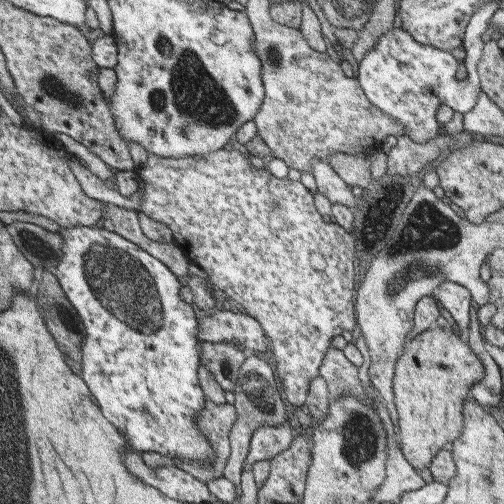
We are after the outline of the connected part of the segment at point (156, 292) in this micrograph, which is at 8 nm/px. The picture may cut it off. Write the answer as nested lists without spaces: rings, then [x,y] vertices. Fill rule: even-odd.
[[[72,226],[71,228],[60,228],[58,231],[62,238],[62,250],[60,250],[60,258],[56,262],[56,267],[51,270],[58,280],[62,291],[73,304],[76,311],[79,312],[81,320],[85,320],[85,352],[81,352],[81,378],[83,378],[88,390],[97,400],[98,407],[101,412],[105,412],[105,416],[109,416],[109,420],[113,420],[113,424],[117,424],[117,428],[121,428],[121,432],[125,432],[127,442],[133,450],[139,454],[142,452],[158,452],[166,461],[175,459],[183,459],[185,461],[201,461],[208,463],[212,460],[213,451],[209,446],[208,440],[200,433],[200,428],[196,425],[196,416],[200,414],[200,410],[204,407],[204,391],[200,387],[197,380],[197,348],[195,348],[195,332],[198,329],[198,322],[195,322],[195,314],[191,310],[189,304],[185,304],[177,292],[181,286],[175,280],[175,275],[156,258],[141,250],[136,244],[125,240],[122,236],[109,232],[102,228],[85,228],[84,226]]]

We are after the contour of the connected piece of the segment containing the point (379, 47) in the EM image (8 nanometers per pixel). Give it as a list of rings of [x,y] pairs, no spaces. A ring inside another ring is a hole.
[[[392,27],[390,32],[383,33],[377,45],[363,54],[358,63],[356,78],[365,98],[393,122],[401,124],[405,128],[403,135],[413,142],[421,143],[435,136],[437,120],[433,120],[433,110],[437,110],[437,106],[445,104],[461,115],[475,106],[476,95],[465,92],[461,82],[455,80],[455,58],[428,44],[419,44],[401,27]]]

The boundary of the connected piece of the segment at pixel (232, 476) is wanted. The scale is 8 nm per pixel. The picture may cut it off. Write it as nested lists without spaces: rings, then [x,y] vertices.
[[[247,354],[243,364],[239,367],[238,377],[231,390],[234,394],[234,409],[237,413],[232,427],[228,432],[229,456],[224,463],[222,476],[239,490],[240,474],[244,458],[247,456],[249,441],[254,430],[260,426],[277,426],[286,422],[287,410],[279,397],[277,382],[273,376],[273,368],[268,358],[259,354]]]

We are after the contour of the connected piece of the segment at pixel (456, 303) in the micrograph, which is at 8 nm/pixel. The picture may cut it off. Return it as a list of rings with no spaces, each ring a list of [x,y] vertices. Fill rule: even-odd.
[[[444,280],[440,286],[436,287],[432,297],[449,312],[451,318],[464,333],[468,332],[471,309],[469,304],[472,298],[464,286]]]

